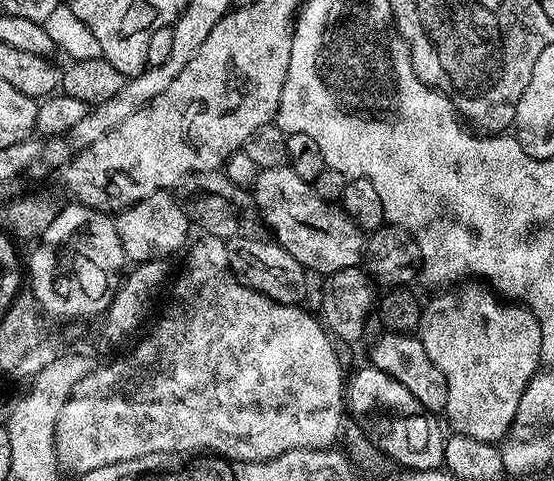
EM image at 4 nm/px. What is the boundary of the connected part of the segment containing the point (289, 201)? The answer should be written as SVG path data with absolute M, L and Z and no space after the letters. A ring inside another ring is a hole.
M291 166L260 169L255 177L253 196L259 216L281 248L312 274L326 275L356 268L362 262L365 233L336 202L321 199L312 182L301 179Z

